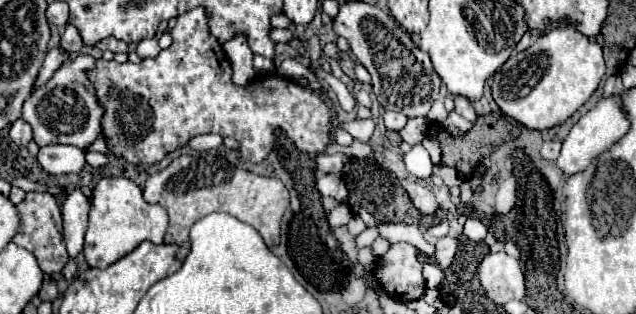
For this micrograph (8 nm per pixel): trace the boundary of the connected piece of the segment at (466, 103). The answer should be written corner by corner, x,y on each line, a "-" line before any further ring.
455,96
455,112
457,112
457,114
461,114
463,118
471,120
471,122
475,122
475,118
477,118
477,114
475,114
475,110
473,110
473,104
471,104
471,100
467,100
465,96

